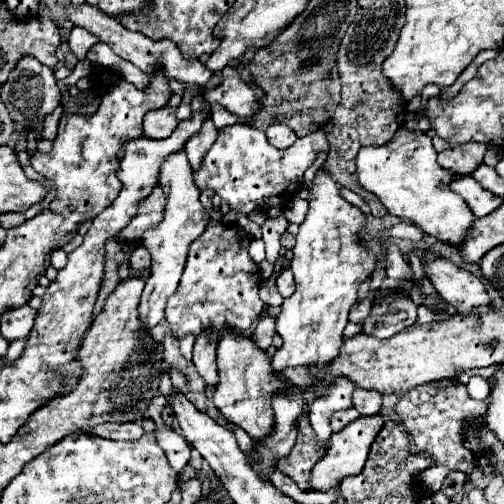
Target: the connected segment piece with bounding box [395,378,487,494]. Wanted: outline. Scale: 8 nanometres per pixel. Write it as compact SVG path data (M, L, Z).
M457 378L437 380L419 386L419 394L399 396L395 412L401 418L401 426L411 438L415 454L433 460L431 468L419 472L419 484L423 492L427 494L439 492L445 476L453 470L461 470L465 474L471 474L475 470L475 454L465 448L465 426L473 422L481 424L487 414L487 404L471 400L465 390L465 384L461 384Z

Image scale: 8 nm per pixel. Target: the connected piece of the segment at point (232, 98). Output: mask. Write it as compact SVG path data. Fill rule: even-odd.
M231 66L223 68L221 84L211 90L205 90L203 98L209 104L213 104L213 102L221 104L223 108L227 108L235 116L239 116L239 122L243 122L243 118L249 118L251 114L255 114L259 108L253 90L239 78L239 72Z

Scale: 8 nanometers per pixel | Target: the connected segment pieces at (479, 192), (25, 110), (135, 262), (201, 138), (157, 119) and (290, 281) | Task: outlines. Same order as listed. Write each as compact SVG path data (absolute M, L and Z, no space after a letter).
M457 176L455 180L451 180L449 188L467 202L467 206L471 208L471 212L477 218L487 216L489 212L493 212L495 208L499 208L499 204L503 202L503 198L499 198L499 196L491 194L489 190L481 188L473 180L473 176Z
M21 56L19 64L15 64L15 70L11 70L7 84L1 86L1 100L7 106L11 118L19 122L25 132L29 132L29 130L41 130L43 116L57 108L57 104L61 102L61 92L57 88L51 68L39 64L33 56Z
M137 246L137 248L135 248L135 252L131 254L131 268L141 270L141 268L149 268L149 266L151 266L151 256L149 256L147 248Z
M207 118L207 120L203 122L203 128L201 128L195 136L191 136L191 138L187 140L185 152L187 152L189 164L191 164L191 168L193 168L195 172L201 168L203 156L205 156L207 150L213 146L215 138L217 138L217 128L213 126L211 118Z
M165 106L165 108L159 108L159 110L151 110L143 118L143 136L167 138L175 130L175 126L177 126L175 108Z
M283 270L281 274L279 274L279 278L277 278L277 292L283 296L283 298L287 298L287 296L291 296L293 292L295 292L295 278L293 278L293 274L291 274L291 270Z

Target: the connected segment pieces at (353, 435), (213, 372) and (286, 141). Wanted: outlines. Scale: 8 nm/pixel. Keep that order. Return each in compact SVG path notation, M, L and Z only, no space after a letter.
M375 414L375 416L359 416L355 422L347 424L347 428L343 428L341 432L335 432L331 436L331 440L329 440L329 448L327 448L325 456L311 470L311 478L309 478L311 490L327 492L327 490L337 488L343 478L359 474L363 470L365 460L367 460L371 442L375 440L375 436L381 430L381 426L383 426L383 418L379 414Z
M219 334L215 336L199 336L193 348L193 364L197 368L197 372L201 374L201 378L205 380L207 386L215 386L217 384L217 364L215 364L215 344L219 340Z
M273 124L273 126L269 126L269 128L265 130L265 136L267 136L267 140L269 140L275 148L289 148L289 146L297 140L295 132L293 132L291 128L287 128L285 124Z

